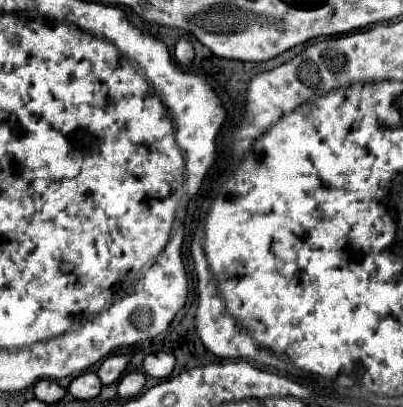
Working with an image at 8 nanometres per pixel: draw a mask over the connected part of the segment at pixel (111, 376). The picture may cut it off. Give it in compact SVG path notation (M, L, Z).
M109 355L109 357L101 363L101 367L97 369L97 375L99 375L99 379L103 381L103 385L115 383L115 381L123 375L127 363L129 363L129 357L127 357L127 355Z

